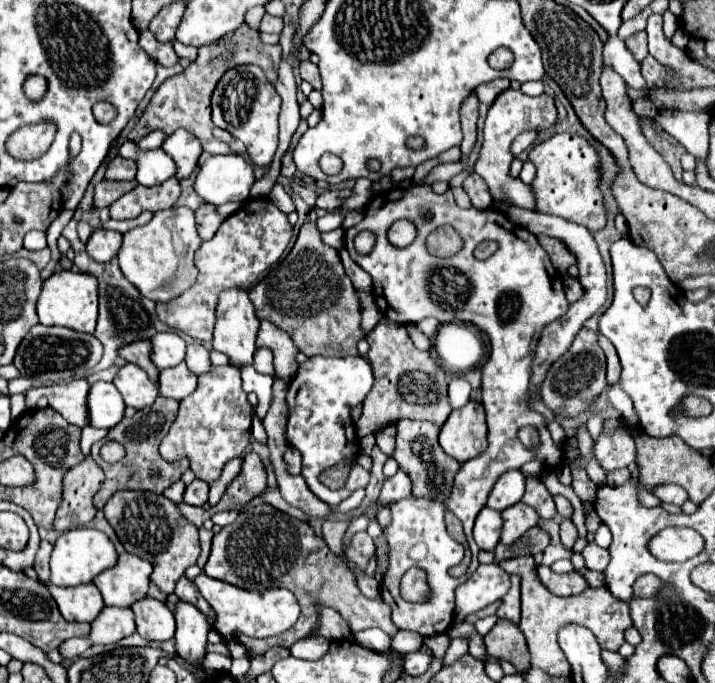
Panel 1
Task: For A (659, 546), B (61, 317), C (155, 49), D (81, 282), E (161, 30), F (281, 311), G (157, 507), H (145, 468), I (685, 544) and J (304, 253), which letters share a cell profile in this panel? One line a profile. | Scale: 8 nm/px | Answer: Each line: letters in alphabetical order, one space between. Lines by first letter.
A I
B D
C
E
F J
G
H

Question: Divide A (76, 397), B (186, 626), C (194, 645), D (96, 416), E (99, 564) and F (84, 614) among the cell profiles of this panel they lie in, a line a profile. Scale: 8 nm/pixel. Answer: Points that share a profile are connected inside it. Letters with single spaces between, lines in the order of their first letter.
A
B C
D
E
F

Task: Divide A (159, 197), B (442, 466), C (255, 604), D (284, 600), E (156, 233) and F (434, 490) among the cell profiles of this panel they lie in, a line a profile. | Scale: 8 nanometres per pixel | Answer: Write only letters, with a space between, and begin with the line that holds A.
A
B F
C D
E

